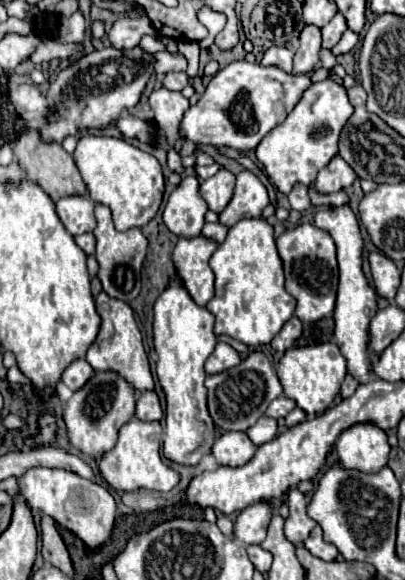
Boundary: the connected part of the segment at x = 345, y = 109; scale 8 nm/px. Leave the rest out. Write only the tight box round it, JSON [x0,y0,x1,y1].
[256,79,354,195]

